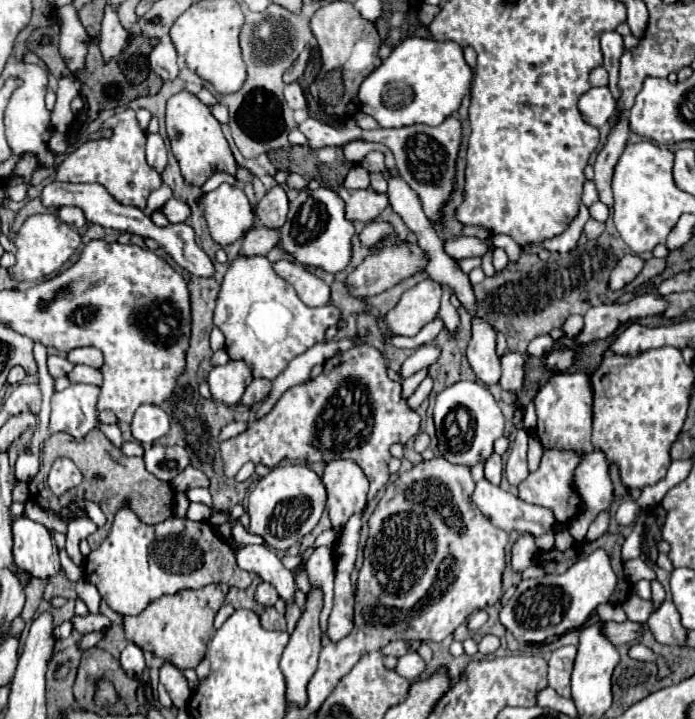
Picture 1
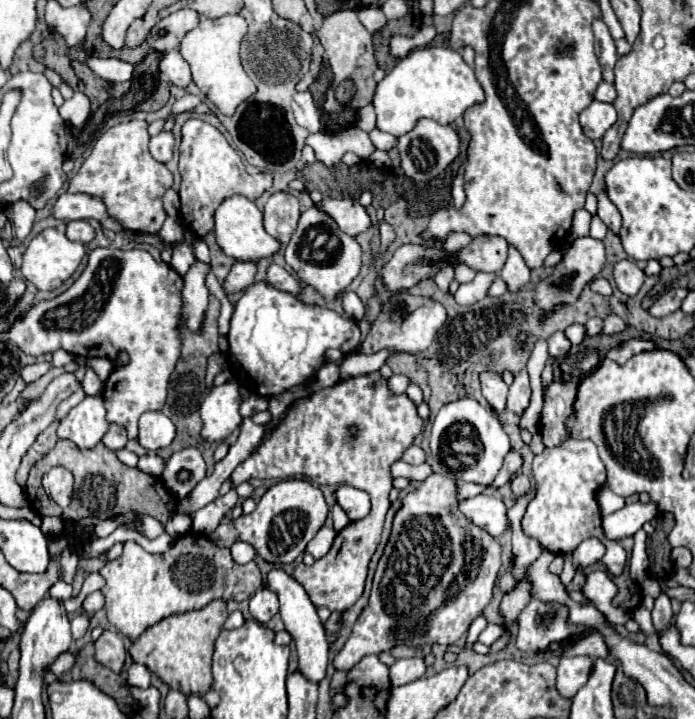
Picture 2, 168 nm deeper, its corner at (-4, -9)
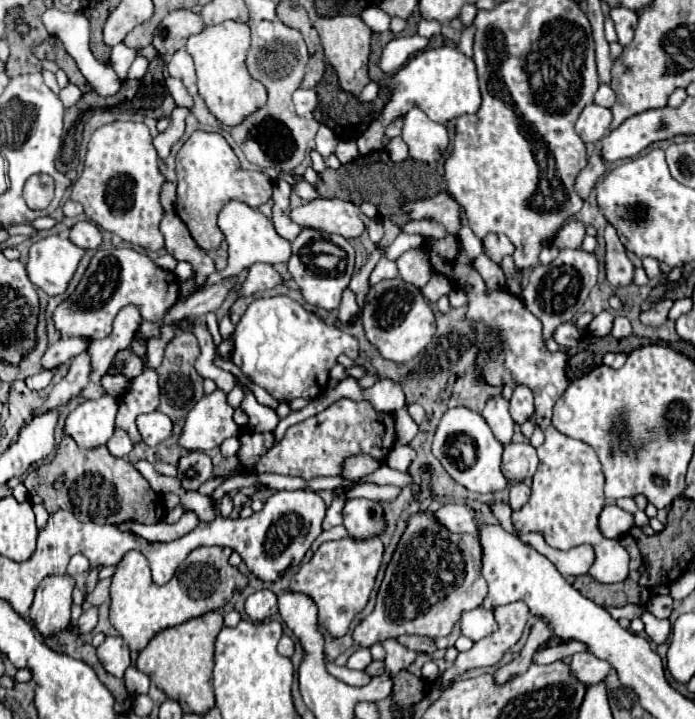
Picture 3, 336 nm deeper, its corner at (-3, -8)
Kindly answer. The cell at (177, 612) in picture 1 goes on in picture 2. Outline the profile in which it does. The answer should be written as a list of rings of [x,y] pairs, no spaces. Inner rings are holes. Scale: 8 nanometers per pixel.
[[[214,600],[200,610],[192,610],[186,614],[176,614],[160,620],[152,628],[148,628],[130,648],[130,656],[134,662],[144,664],[150,672],[154,672],[164,684],[172,690],[180,690],[186,696],[204,696],[212,686],[212,652],[214,642],[226,622],[226,602]]]

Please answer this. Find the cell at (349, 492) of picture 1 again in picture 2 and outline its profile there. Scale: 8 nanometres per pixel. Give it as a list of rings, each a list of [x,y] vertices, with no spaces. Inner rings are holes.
[[[340,486],[336,490],[336,500],[350,520],[360,520],[370,512],[370,496],[364,490],[352,486]]]

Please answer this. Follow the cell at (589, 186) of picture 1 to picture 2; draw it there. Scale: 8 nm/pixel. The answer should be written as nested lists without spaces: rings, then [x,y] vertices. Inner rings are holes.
[[[582,208],[574,214],[574,220],[572,220],[572,226],[568,230],[568,242],[574,242],[576,238],[582,238],[582,236],[588,236],[588,230],[590,230],[590,220],[592,216]]]

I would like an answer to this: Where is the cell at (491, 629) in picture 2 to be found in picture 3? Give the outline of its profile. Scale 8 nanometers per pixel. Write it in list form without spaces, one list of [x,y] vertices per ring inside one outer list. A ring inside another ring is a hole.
[[[483,607],[463,613],[459,625],[461,625],[461,633],[473,641],[479,641],[497,631],[497,621],[493,619],[493,611],[487,611]]]

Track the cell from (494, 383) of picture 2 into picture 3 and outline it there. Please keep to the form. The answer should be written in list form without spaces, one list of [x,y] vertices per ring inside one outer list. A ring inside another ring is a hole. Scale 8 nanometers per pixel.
[[[501,395],[489,397],[481,415],[489,423],[495,437],[503,445],[507,445],[511,441],[511,435],[513,435],[513,419],[509,415],[509,401],[505,397],[501,397]]]

